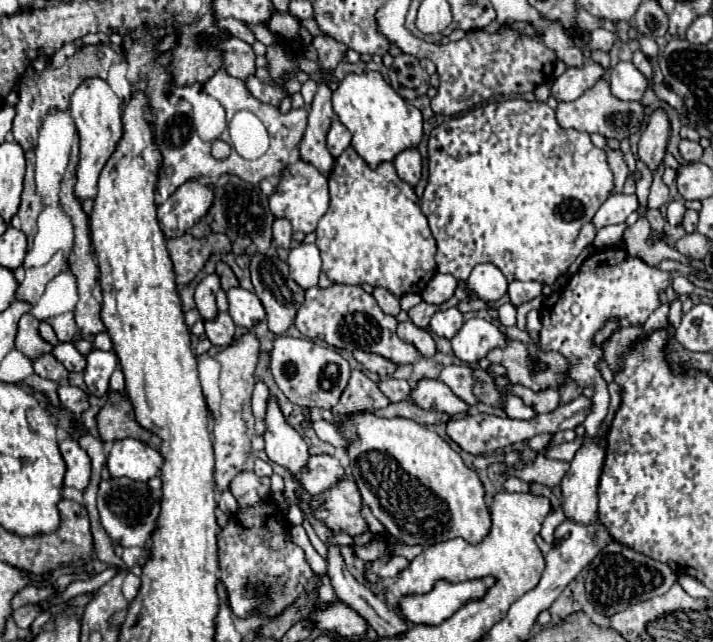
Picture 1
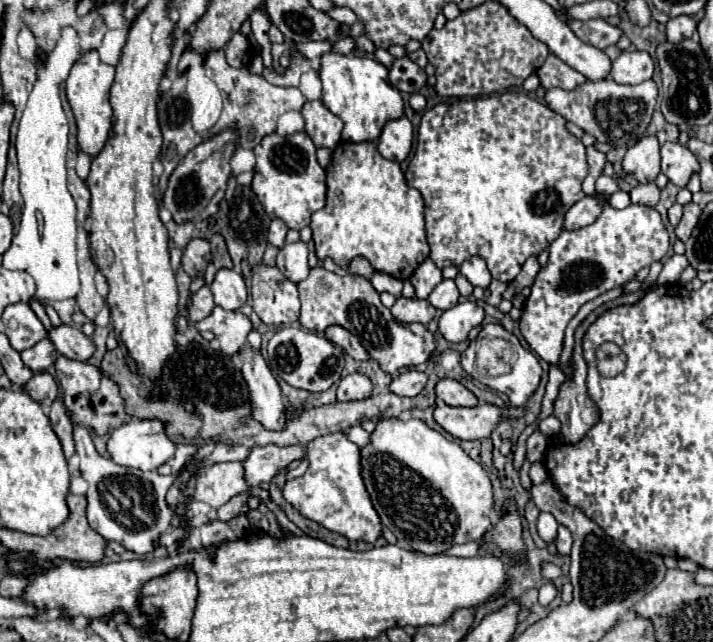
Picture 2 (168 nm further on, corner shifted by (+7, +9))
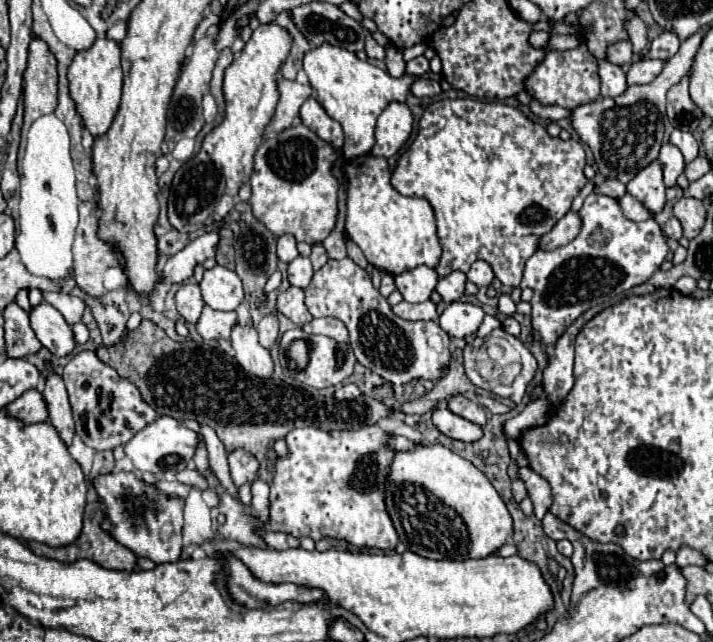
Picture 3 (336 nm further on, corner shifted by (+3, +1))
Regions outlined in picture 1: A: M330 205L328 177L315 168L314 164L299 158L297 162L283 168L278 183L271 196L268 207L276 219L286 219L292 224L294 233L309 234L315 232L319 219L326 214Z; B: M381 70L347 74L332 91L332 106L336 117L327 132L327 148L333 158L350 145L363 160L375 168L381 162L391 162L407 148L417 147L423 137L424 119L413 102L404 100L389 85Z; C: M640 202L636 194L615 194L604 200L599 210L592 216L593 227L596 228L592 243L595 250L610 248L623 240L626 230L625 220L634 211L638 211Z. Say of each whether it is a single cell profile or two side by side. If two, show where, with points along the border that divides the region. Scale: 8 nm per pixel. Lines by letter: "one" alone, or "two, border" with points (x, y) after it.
A: one
B: two, border (336, 116), (338, 121), (350, 133), (350, 145)
C: two, border (624, 222), (604, 225), (596, 231)

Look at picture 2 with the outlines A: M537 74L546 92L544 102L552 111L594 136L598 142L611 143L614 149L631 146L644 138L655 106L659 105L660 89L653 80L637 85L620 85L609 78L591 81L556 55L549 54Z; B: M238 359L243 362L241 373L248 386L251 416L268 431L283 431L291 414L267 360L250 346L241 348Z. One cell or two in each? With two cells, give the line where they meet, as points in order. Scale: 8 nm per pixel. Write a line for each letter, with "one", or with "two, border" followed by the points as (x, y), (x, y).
A: two, border (587, 79), (570, 89), (553, 87), (545, 91)
B: one

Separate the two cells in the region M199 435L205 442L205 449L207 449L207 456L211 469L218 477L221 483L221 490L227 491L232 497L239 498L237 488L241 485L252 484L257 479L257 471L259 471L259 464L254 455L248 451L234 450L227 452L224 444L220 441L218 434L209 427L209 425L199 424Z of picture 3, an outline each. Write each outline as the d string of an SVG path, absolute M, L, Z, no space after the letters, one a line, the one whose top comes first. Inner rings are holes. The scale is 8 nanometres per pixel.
M199 424L199 435L205 442L210 467L221 483L221 490L227 491L232 497L239 498L236 485L230 478L227 451L218 434L209 425Z
M234 450L227 452L227 460L230 478L236 488L245 483L252 484L257 479L259 464L256 457L248 453L248 451Z

